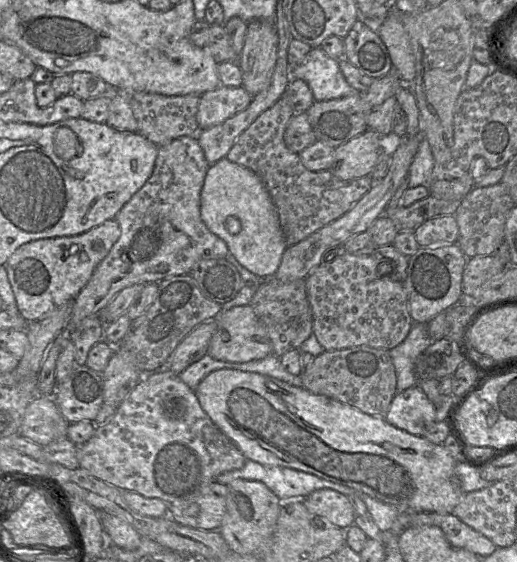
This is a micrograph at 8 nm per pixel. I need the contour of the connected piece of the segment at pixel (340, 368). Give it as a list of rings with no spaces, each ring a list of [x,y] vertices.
[[[356,346],[347,349],[325,351],[314,357],[313,362],[302,372],[303,388],[324,395],[341,403],[357,408],[365,414],[384,417],[389,411],[391,402],[397,393],[397,376],[389,350],[369,346]]]

